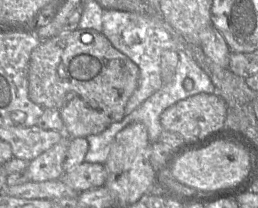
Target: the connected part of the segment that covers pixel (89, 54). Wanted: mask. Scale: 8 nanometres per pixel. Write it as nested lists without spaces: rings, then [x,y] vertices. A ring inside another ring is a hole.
[[[76,29],[63,32],[47,40],[42,40],[30,55],[28,68],[29,99],[41,106],[56,110],[64,123],[64,129],[70,138],[97,135],[111,124],[120,122],[125,117],[127,101],[138,86],[139,68],[125,54],[118,51],[102,32],[94,29]],[[90,34],[93,41],[82,42],[82,35]]]

